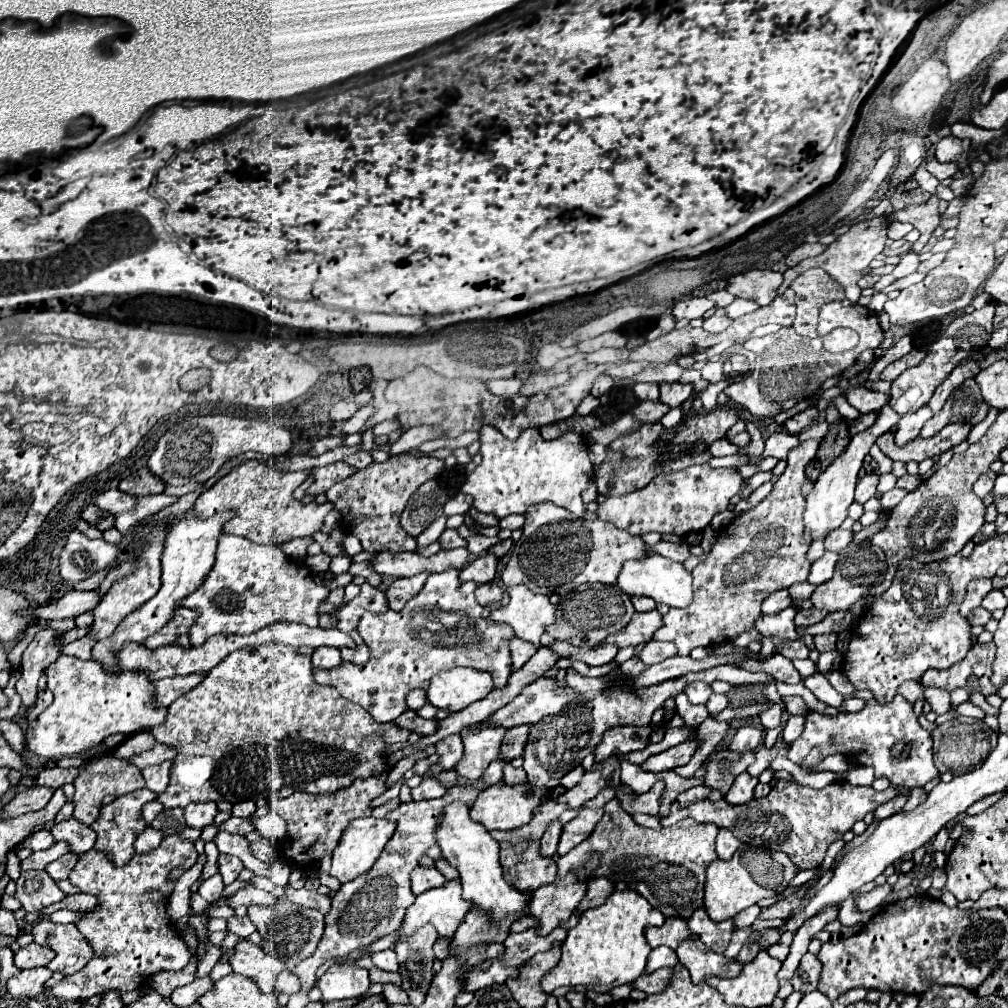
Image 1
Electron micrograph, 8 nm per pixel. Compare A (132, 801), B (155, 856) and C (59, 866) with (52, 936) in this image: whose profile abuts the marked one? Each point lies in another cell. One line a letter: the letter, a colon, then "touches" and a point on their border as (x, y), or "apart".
A: apart
B: touches (91, 947)
C: apart

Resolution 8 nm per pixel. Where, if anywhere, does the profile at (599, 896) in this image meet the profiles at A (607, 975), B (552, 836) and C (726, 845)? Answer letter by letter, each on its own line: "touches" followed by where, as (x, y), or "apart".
A: touches (598, 905)
B: apart
C: apart

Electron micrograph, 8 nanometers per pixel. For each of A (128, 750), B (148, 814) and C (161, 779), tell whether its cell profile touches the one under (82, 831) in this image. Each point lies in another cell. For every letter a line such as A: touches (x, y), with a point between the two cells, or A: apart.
A: apart
B: apart
C: apart

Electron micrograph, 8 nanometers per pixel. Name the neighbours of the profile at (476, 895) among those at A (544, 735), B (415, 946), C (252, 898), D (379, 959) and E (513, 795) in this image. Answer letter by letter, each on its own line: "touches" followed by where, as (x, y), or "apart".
A: apart
B: apart
C: apart
D: apart
E: touches (476, 821)

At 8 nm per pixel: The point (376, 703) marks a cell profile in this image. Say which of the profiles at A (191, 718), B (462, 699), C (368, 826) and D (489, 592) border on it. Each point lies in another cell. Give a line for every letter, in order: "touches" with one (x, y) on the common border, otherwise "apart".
A: touches (349, 699)
B: touches (464, 666)
C: apart
D: touches (475, 597)

